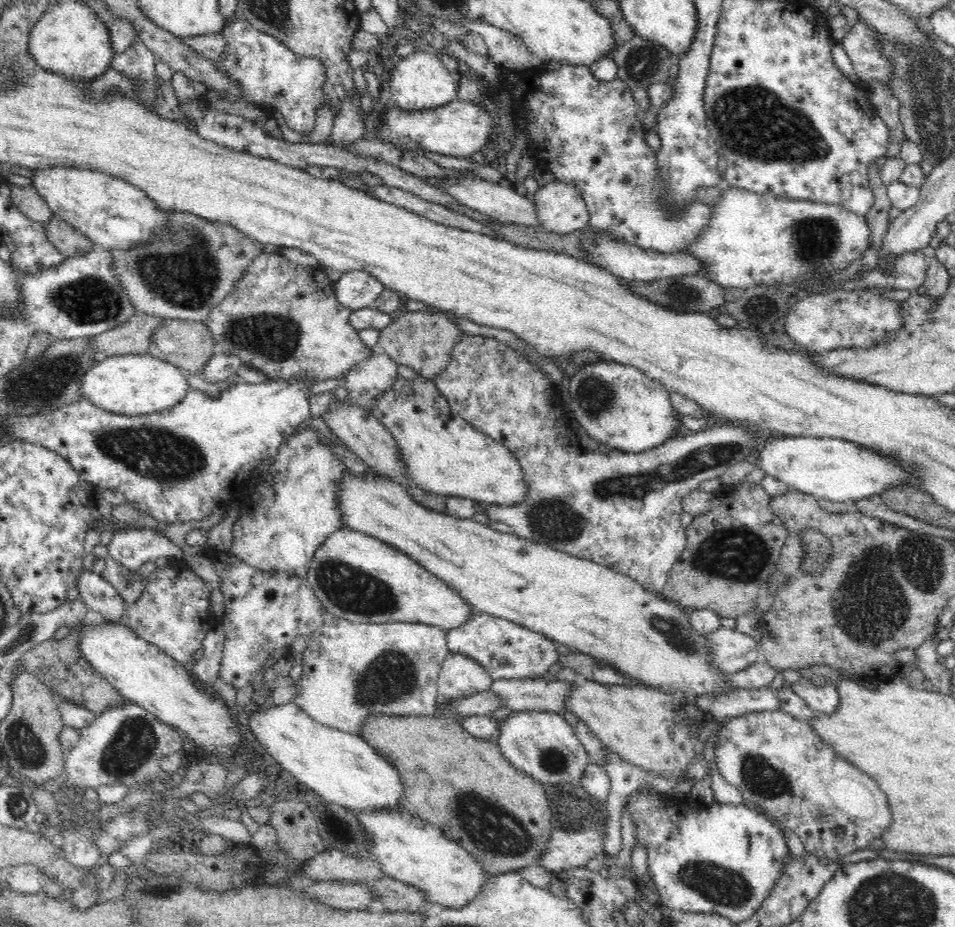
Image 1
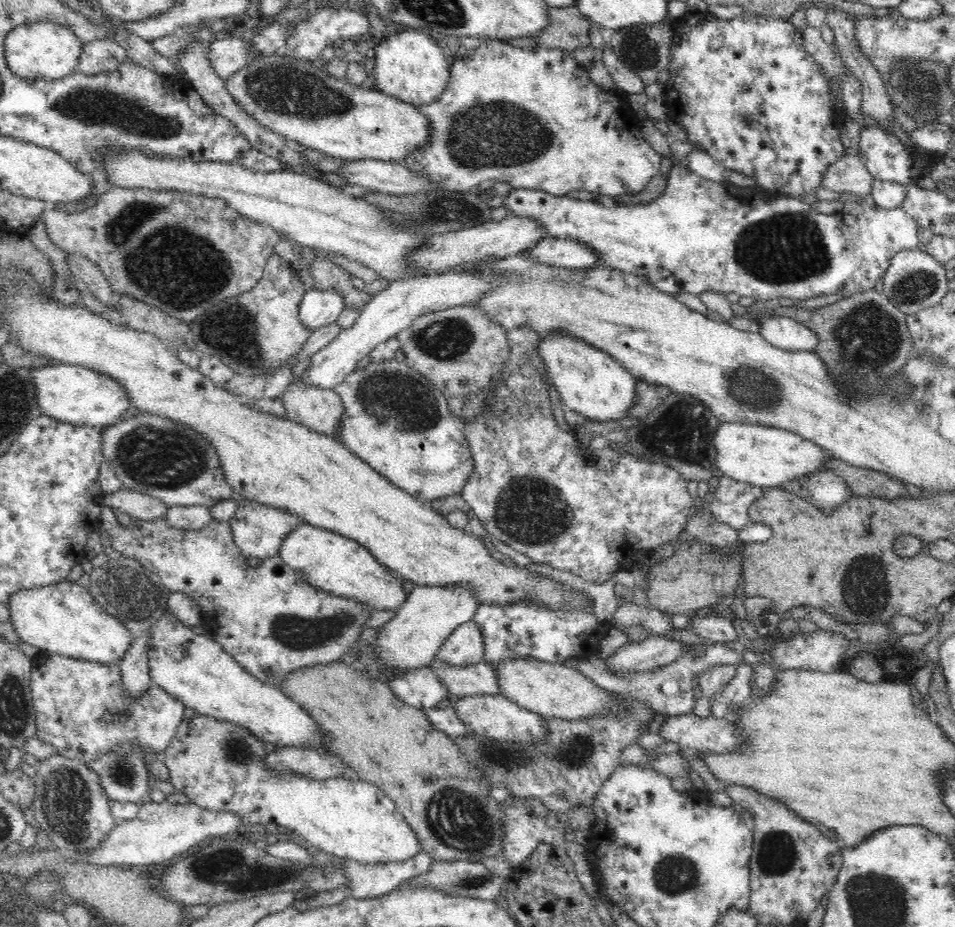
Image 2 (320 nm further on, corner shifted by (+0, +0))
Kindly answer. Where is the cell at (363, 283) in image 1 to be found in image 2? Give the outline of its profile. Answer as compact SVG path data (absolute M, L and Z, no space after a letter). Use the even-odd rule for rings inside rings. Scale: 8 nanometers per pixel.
M310 289L304 293L299 306L301 323L315 331L335 322L345 309L345 302L337 290Z

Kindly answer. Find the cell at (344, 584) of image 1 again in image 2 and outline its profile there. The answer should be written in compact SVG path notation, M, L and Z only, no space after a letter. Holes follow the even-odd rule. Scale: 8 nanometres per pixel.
M302 522L282 541L279 557L293 568L298 576L303 576L313 587L326 591L332 595L368 603L376 610L398 610L408 598L402 589L402 578L394 571L390 571L384 564L378 562L359 542L350 540L336 532L312 526Z

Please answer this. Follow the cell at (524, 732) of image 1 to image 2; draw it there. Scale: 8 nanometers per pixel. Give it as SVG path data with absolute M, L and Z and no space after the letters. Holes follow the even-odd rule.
M498 693L495 695L477 694L463 697L452 697L451 707L457 717L476 735L504 743L532 743L541 741L548 727L540 714L530 712L515 702Z

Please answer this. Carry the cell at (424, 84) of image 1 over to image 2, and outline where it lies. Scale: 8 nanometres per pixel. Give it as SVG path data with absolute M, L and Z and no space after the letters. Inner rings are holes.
M413 29L377 36L372 45L375 63L371 82L376 90L416 107L439 99L450 78L451 59L444 56L438 40L432 39L424 30Z

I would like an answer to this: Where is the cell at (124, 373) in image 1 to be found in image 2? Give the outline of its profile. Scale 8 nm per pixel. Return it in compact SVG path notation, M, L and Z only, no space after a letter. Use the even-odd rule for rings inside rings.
M58 364L50 368L48 365L32 370L30 379L38 392L40 413L56 421L101 429L116 423L132 406L126 389L118 381L84 366Z

